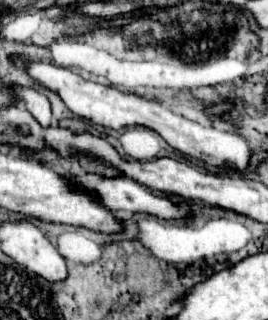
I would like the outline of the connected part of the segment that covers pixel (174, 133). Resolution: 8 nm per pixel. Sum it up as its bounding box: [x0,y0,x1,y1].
[24,60,250,172]

